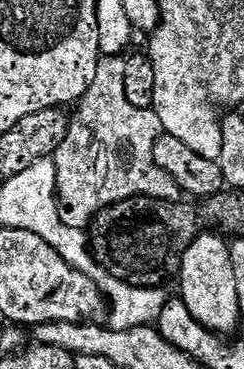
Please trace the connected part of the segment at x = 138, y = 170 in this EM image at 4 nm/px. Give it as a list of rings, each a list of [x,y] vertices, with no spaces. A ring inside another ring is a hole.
[[[105,57],[97,66],[95,81],[91,89],[76,104],[69,121],[67,137],[59,145],[57,154],[52,156],[57,170],[57,208],[63,225],[76,231],[85,231],[105,208],[128,199],[152,199],[154,201],[177,201],[183,192],[173,178],[153,161],[153,146],[160,128],[157,112],[152,109],[135,109],[127,101],[123,89],[125,65],[120,58]]]

